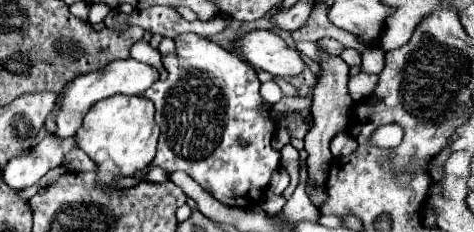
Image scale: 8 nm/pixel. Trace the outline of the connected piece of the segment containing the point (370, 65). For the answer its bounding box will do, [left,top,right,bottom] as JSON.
[362,49,384,75]

